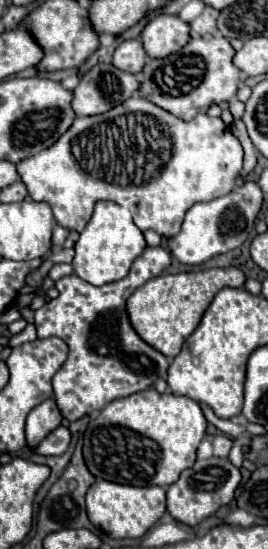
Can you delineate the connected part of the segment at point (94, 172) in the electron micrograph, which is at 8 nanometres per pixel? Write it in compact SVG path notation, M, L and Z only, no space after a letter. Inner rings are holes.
M131 97L123 105L117 105L115 109L107 111L105 115L77 117L75 125L71 125L71 129L55 145L51 145L51 149L43 149L43 153L37 153L35 157L29 157L27 161L21 161L17 165L19 177L27 185L27 191L33 197L33 201L49 203L61 227L81 233L89 223L93 205L99 199L111 199L113 203L133 213L135 225L141 231L151 229L161 237L175 237L181 229L187 209L191 209L195 203L227 195L235 187L235 179L241 173L241 169L243 147L219 117L211 119L207 115L197 115L191 121L183 121L141 97ZM129 117L135 117L135 123L131 123ZM151 119L157 119L157 125L169 137L169 149L167 143L159 143L159 147L153 149L149 139L139 137L139 123L141 133L145 133L145 127L151 127L145 125L145 121L151 123Z

